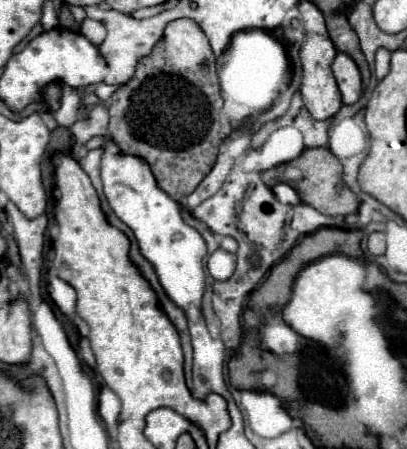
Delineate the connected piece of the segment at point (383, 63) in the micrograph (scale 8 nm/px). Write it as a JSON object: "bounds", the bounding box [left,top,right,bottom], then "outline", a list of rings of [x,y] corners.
{"bounds":[375,48,391,80],"outline":[[[379,48],[377,50],[377,58],[375,58],[377,80],[381,80],[389,72],[389,60],[391,60],[391,52],[385,52],[385,48]]]}

